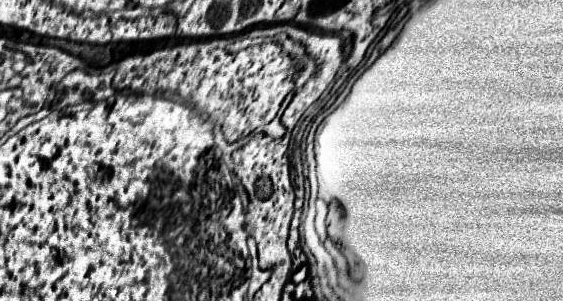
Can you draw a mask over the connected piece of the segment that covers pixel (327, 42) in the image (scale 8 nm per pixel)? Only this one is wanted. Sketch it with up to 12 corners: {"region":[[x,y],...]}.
{"region":[[283,25],[317,59],[317,73],[303,85],[315,103],[343,61],[337,33]]}

